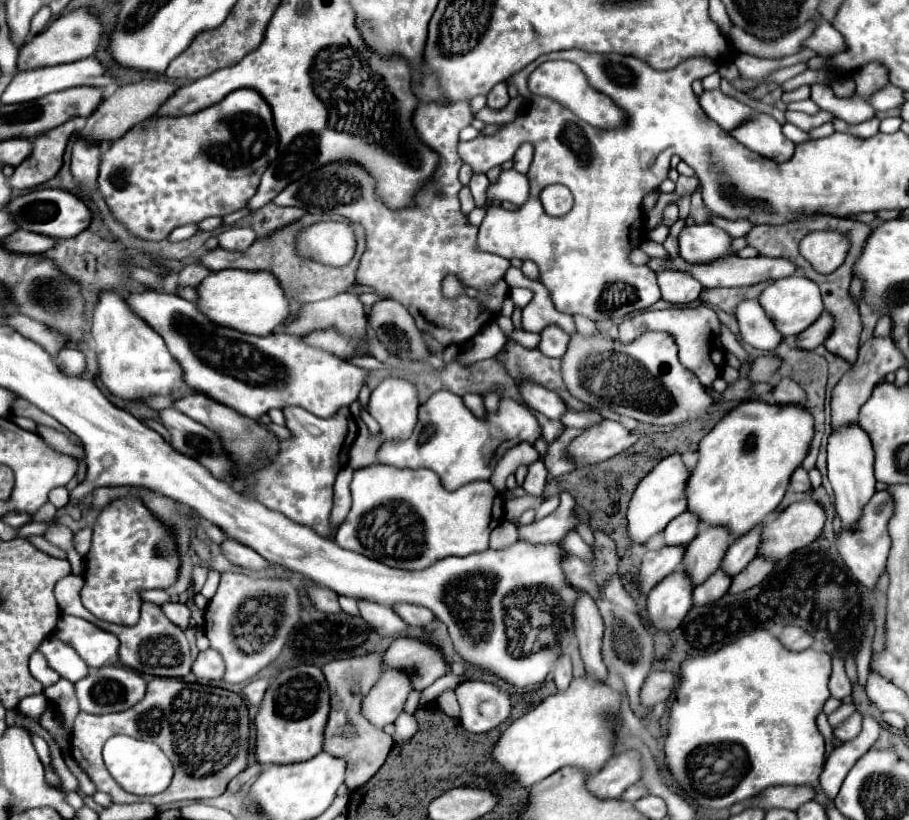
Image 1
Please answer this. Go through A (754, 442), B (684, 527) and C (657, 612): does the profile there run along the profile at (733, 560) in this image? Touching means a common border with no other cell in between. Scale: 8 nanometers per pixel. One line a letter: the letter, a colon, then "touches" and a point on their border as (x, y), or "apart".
A: touches (747, 531)
B: apart
C: apart

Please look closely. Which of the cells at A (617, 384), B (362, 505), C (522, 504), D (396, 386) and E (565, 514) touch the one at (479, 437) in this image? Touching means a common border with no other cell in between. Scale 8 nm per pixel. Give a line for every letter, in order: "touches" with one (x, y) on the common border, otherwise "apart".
A: apart
B: touches (432, 471)
C: apart
D: touches (412, 430)
E: apart

